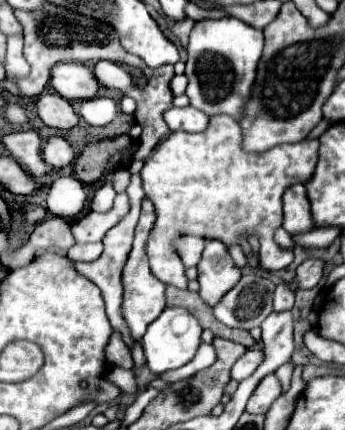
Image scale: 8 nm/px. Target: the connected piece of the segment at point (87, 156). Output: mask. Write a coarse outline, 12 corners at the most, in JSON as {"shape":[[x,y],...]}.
{"shape":[[129,135],[89,143],[73,163],[83,183],[103,175],[115,153],[127,157]]}

